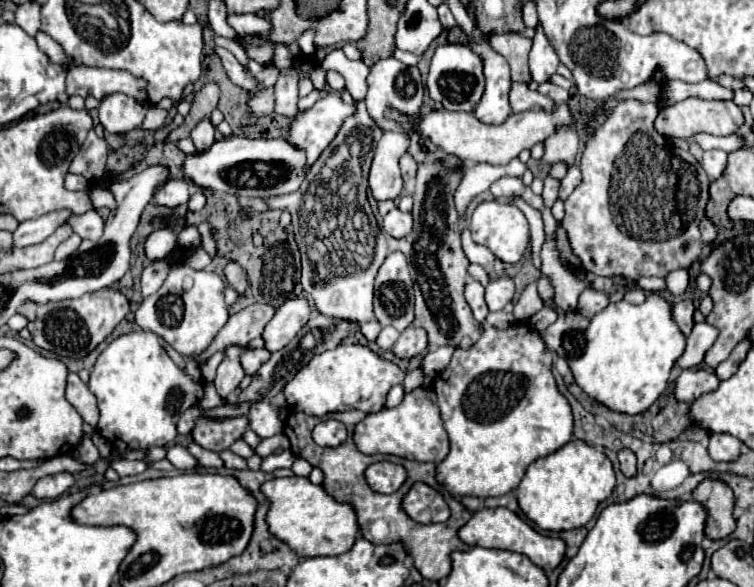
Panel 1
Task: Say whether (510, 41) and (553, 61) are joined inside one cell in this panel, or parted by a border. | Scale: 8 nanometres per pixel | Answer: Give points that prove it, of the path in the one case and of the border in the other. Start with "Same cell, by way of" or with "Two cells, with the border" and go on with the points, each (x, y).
Two cells, with the border (532, 79), (529, 70), (528, 59), (530, 59), (530, 53), (532, 52), (532, 49), (534, 47), (534, 39)

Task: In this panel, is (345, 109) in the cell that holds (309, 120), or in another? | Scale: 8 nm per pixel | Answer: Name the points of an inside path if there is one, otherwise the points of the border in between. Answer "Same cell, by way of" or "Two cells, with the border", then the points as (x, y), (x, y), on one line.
Same cell, by way of (327, 115)

